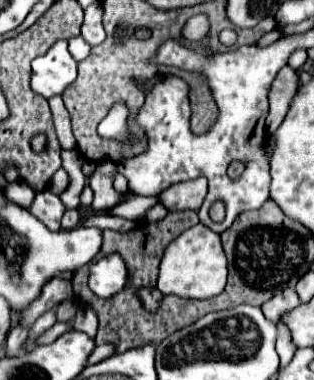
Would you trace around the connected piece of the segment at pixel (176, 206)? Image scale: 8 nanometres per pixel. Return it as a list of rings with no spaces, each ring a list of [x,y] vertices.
[[[198,177],[192,181],[182,181],[182,183],[174,183],[168,189],[164,189],[158,195],[158,201],[168,209],[168,211],[198,211],[204,197],[206,197],[206,179]]]

